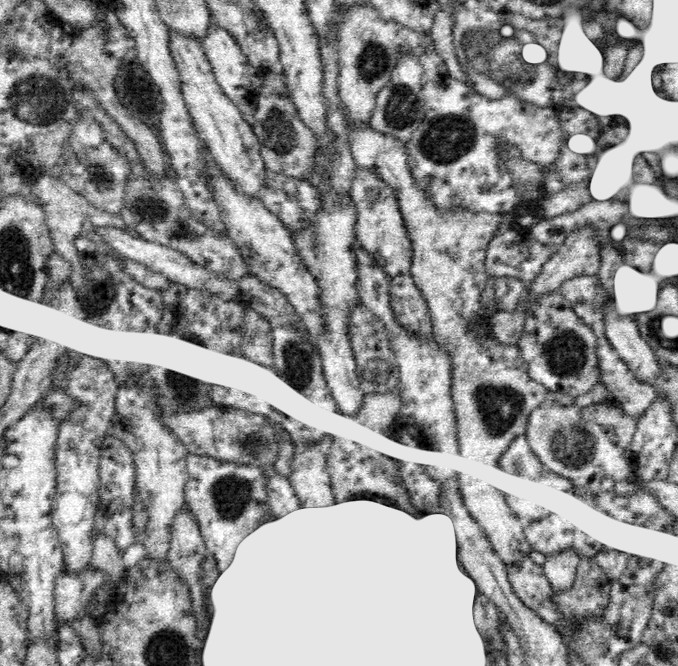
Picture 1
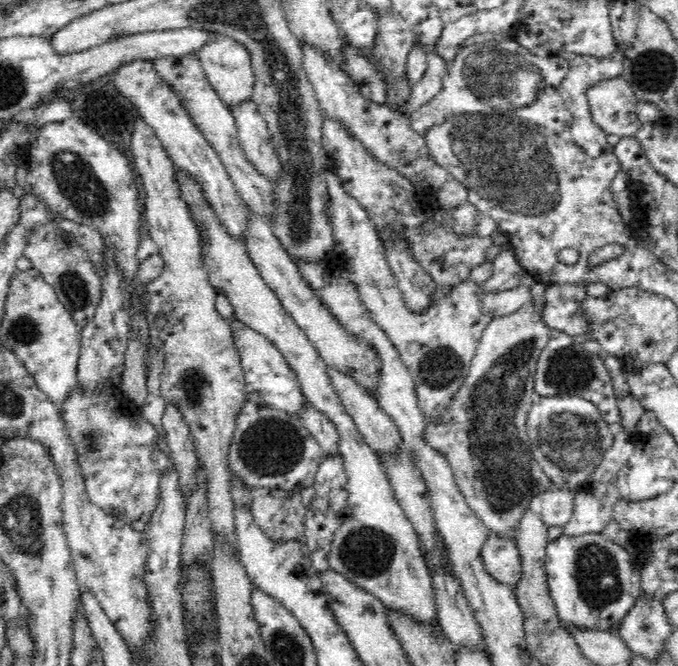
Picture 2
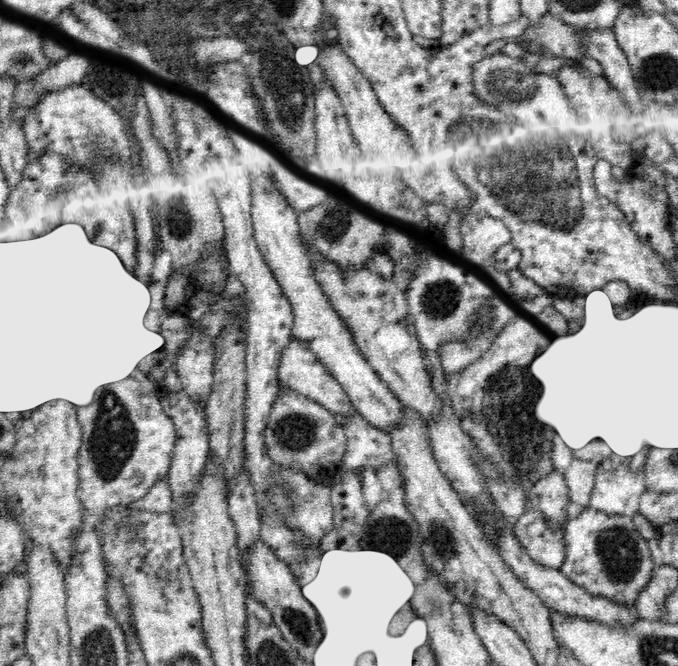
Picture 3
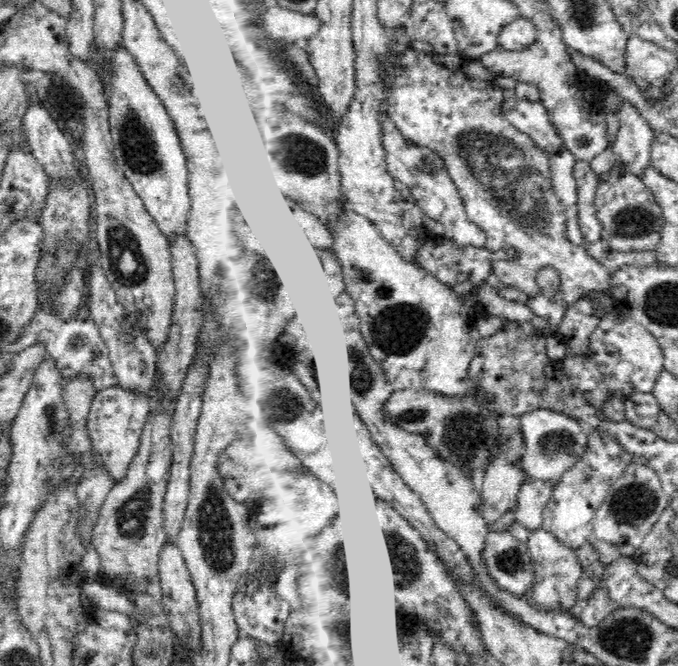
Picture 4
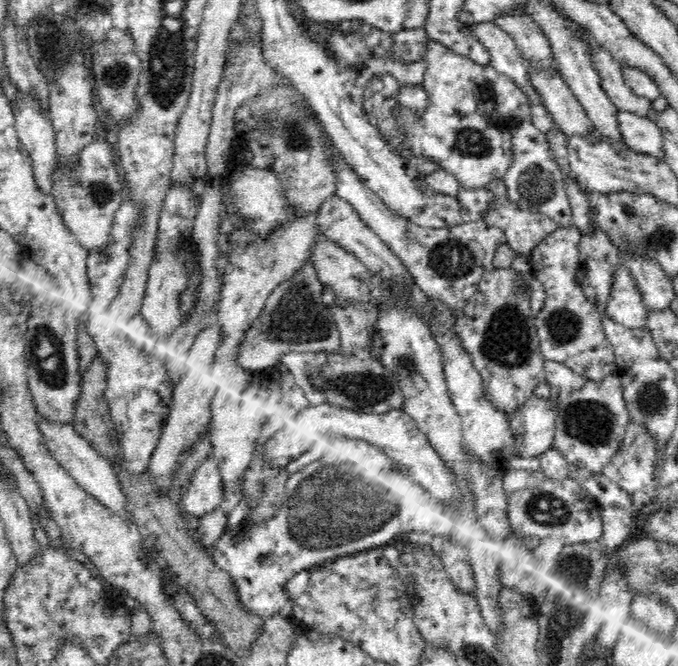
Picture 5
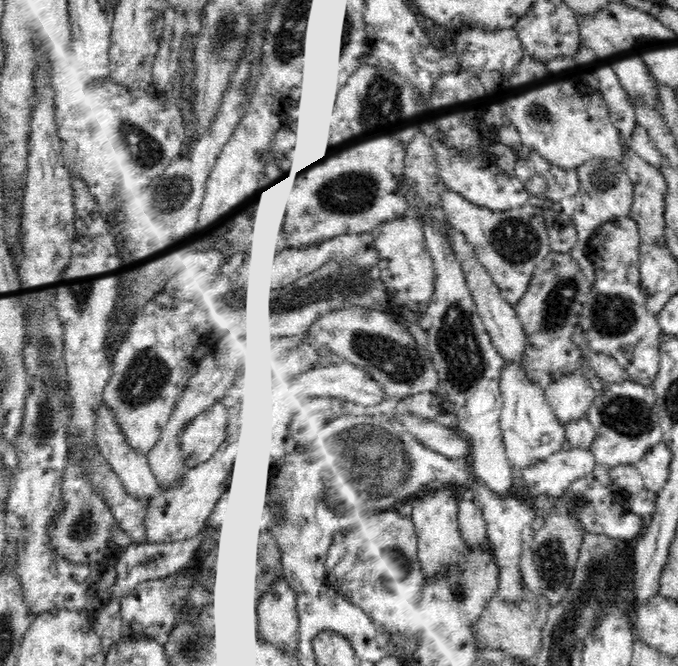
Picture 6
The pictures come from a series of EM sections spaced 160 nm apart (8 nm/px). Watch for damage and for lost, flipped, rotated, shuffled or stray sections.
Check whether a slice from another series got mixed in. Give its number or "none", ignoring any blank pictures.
none

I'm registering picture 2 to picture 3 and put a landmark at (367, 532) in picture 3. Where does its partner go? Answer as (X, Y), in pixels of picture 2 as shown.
(343, 543)

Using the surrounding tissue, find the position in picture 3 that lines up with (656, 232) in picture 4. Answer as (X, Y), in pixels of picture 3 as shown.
(676, 204)

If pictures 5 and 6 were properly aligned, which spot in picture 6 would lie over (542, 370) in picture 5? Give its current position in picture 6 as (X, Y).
(585, 361)

